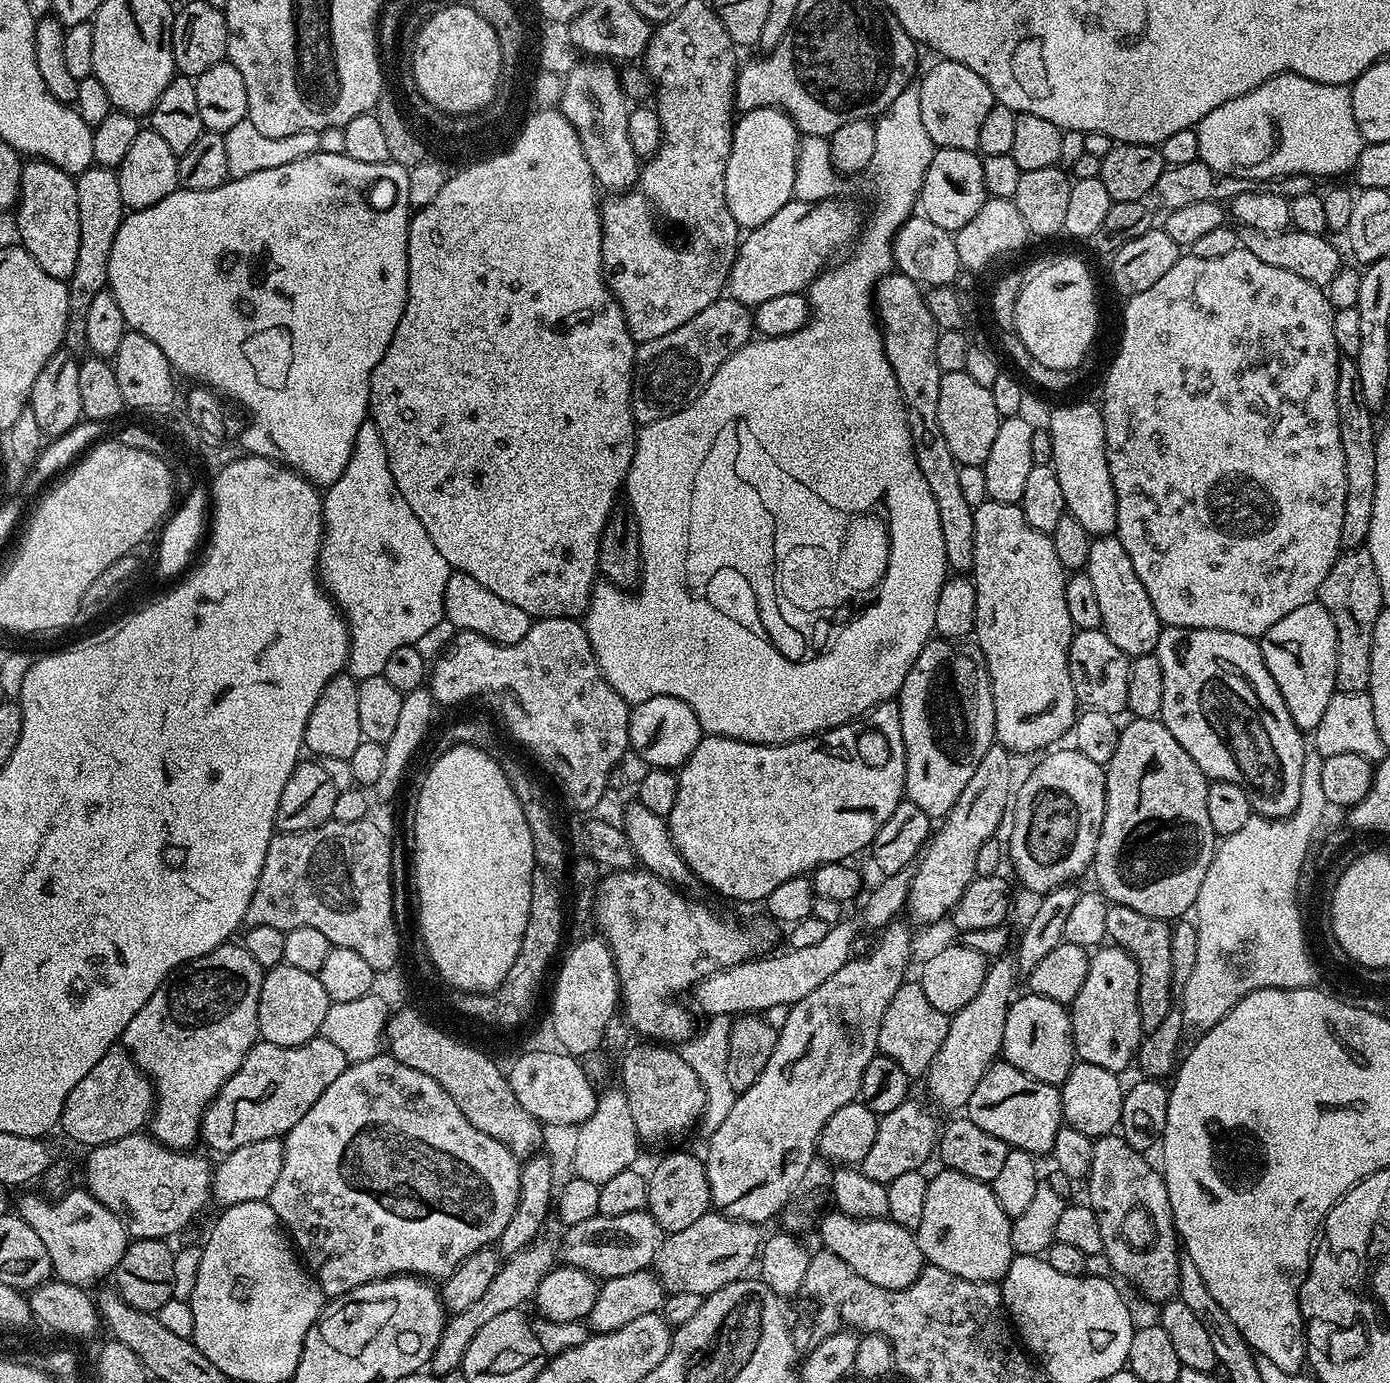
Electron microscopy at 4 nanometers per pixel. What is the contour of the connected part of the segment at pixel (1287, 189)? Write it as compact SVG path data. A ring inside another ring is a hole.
M1197 158L1186 165L1165 167L1156 183L1154 196L1157 196L1165 204L1165 209L1171 210L1178 206L1190 206L1190 202L1210 202L1213 200L1215 204L1224 204L1238 198L1238 194L1246 193L1278 194L1280 197L1291 200L1294 197L1300 197L1302 194L1313 191L1316 186L1314 184L1313 177L1306 175L1288 175L1277 177L1274 180L1259 181L1256 179L1234 178L1210 170L1210 166L1206 166Z

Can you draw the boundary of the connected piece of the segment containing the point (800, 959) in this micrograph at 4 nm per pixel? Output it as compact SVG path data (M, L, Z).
M845 918L839 924L831 925L826 935L814 946L802 950L788 948L781 956L764 956L730 966L699 980L691 989L691 1007L697 1013L705 1012L705 1017L723 1016L735 1018L745 1014L768 1014L771 1008L783 1009L806 998L813 990L818 990L826 978L833 976L846 962L853 959L852 947L856 944L856 924Z

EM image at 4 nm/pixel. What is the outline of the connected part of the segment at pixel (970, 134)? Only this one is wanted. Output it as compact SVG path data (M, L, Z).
M943 58L935 61L937 64L924 76L924 81L918 84L920 101L922 102L922 126L926 126L926 134L930 137L937 148L953 148L954 150L976 150L978 149L978 129L990 114L994 103L990 86L974 70L962 66L962 62L945 60Z

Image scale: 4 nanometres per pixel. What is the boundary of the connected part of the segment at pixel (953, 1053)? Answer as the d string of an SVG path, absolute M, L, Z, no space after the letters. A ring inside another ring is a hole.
M993 959L986 978L982 978L982 990L978 990L962 1010L951 1013L946 1038L926 1073L928 1092L942 1107L963 1109L970 1094L974 1094L974 1086L982 1082L982 1074L986 1074L990 1065L997 1063L1004 1047L1006 1014L1014 999L1012 987L1016 984L1016 976L1018 969L1011 959Z

